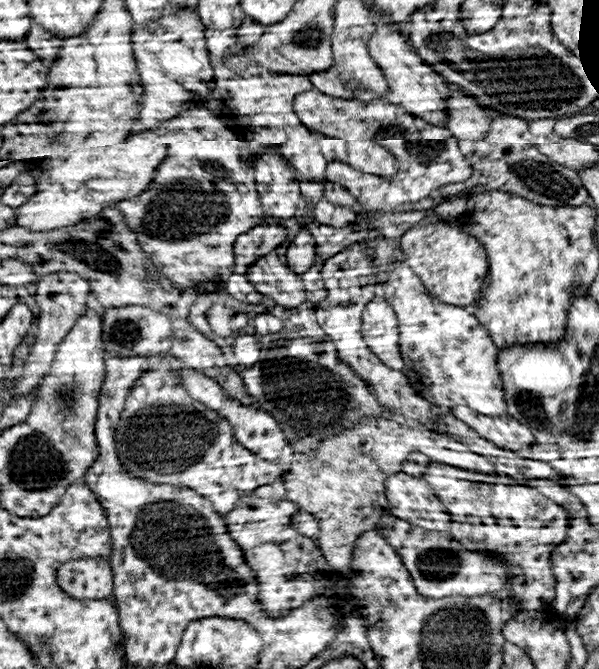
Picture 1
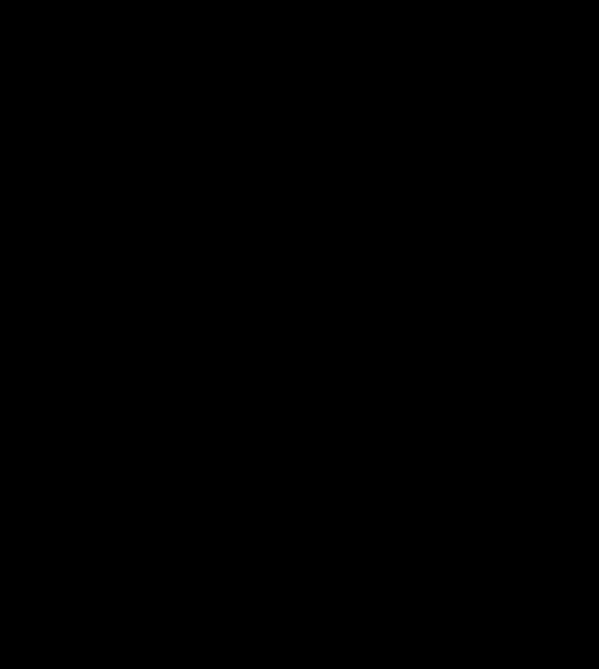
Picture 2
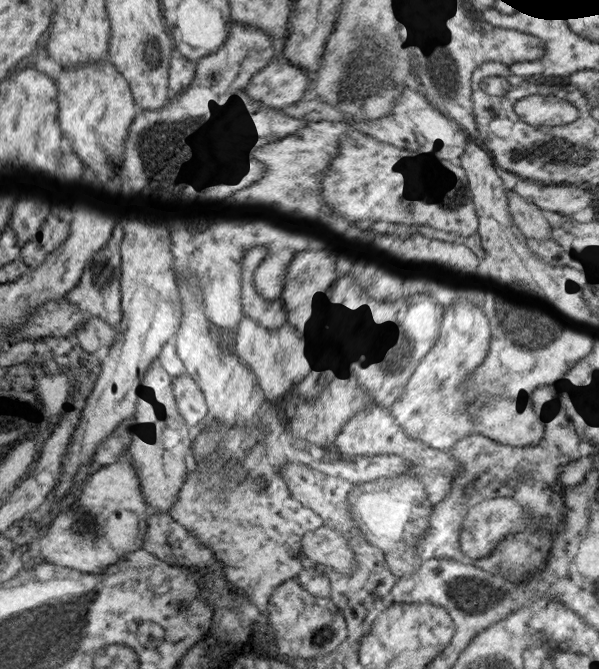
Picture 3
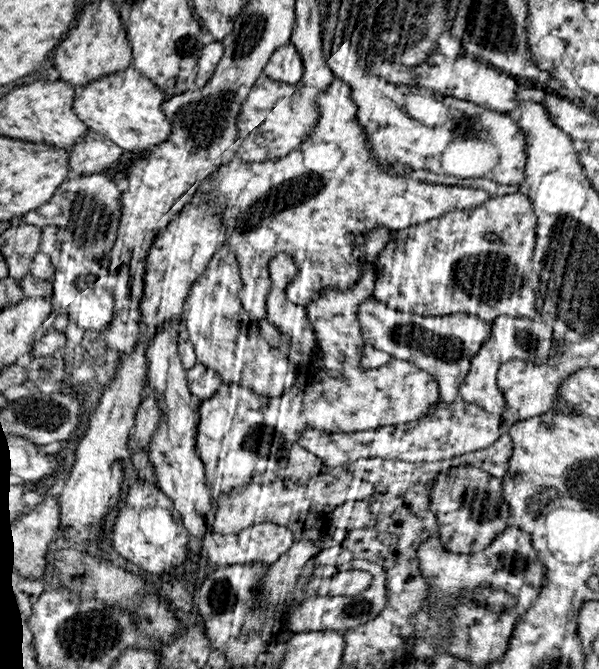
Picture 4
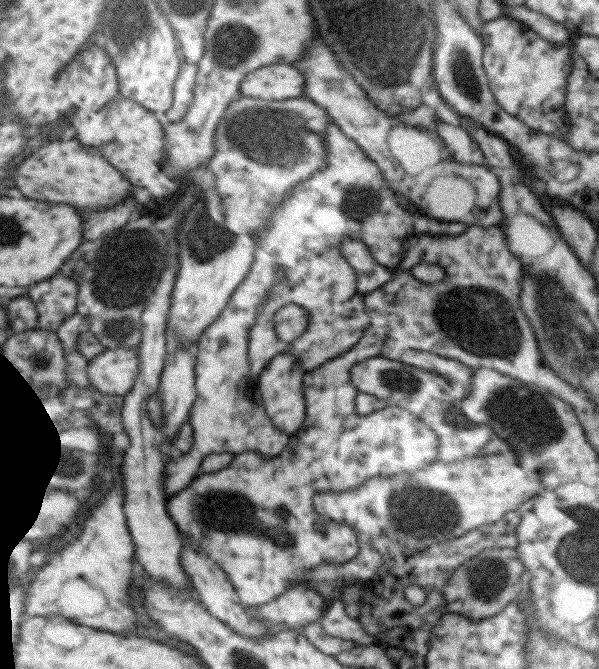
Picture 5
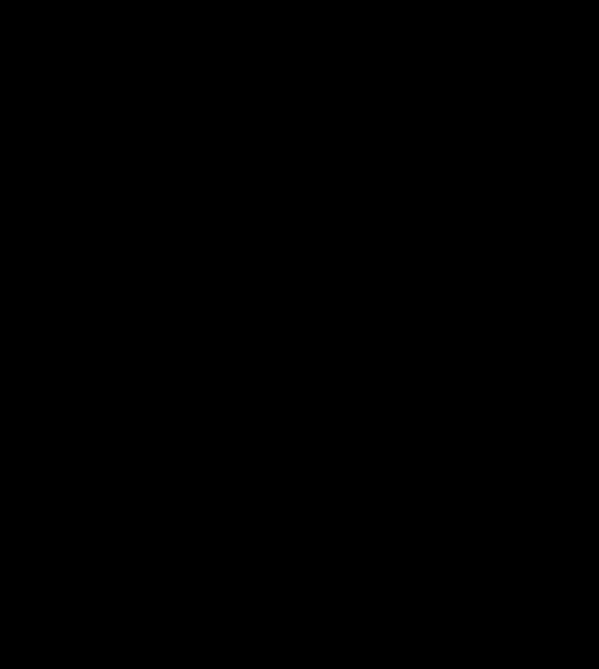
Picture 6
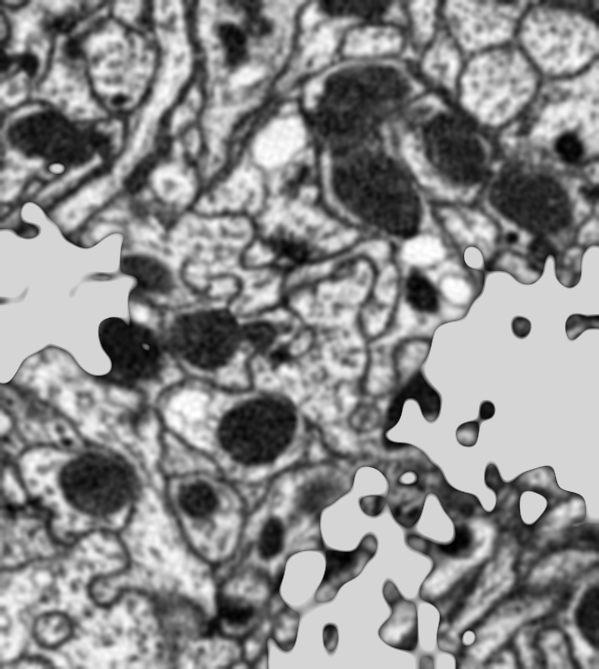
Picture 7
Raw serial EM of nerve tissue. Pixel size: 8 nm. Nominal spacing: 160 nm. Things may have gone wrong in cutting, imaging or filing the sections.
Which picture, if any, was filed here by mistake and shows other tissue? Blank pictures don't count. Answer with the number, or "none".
none

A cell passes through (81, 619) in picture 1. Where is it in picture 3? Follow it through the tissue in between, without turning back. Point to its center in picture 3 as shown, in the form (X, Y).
(47, 624)

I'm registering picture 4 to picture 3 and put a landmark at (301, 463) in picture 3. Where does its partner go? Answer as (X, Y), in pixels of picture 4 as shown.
(355, 438)

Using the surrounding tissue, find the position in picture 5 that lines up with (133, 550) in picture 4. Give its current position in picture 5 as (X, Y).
(144, 615)

